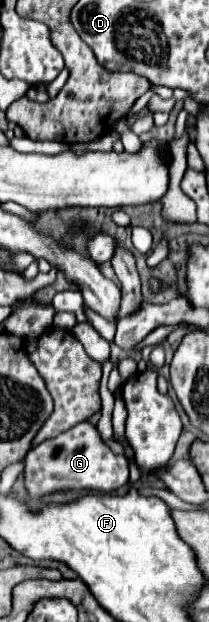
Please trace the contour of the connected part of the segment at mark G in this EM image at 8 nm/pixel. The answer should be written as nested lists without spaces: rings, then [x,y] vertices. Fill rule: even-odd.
[[[75,424],[57,438],[45,440],[25,456],[25,486],[31,496],[39,498],[57,490],[99,490],[111,492],[129,482],[129,462],[113,454],[99,438],[93,424]]]

